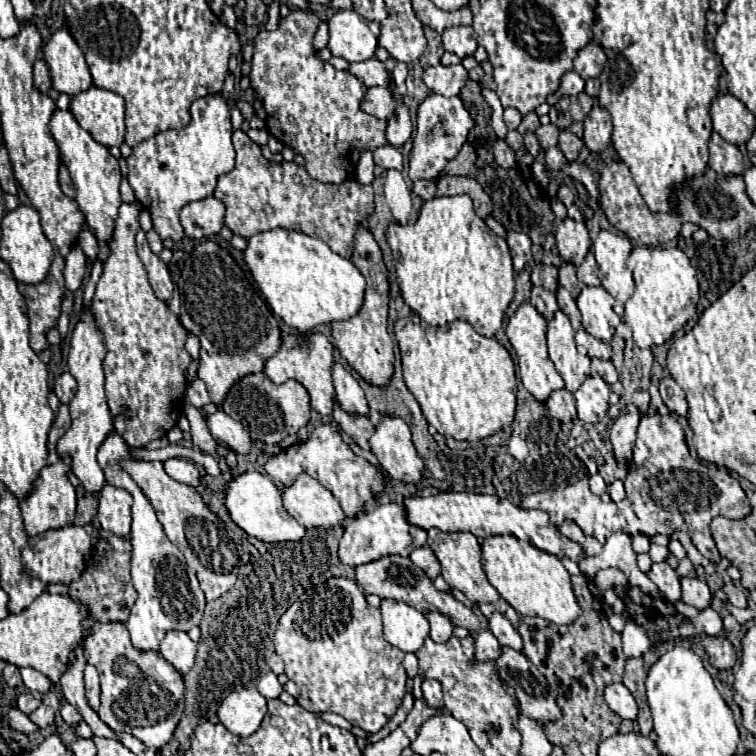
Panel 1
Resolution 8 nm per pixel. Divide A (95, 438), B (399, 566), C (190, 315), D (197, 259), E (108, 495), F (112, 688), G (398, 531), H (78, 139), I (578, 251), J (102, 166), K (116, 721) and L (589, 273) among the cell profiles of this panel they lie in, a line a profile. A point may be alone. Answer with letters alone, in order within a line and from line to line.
A
B
C D
E
F K
G
H J
I
L

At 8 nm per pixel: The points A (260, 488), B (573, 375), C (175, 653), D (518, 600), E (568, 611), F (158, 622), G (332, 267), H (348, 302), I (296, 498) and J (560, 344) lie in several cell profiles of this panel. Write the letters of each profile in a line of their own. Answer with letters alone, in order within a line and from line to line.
A
B J
C
D E
F
G H
I

